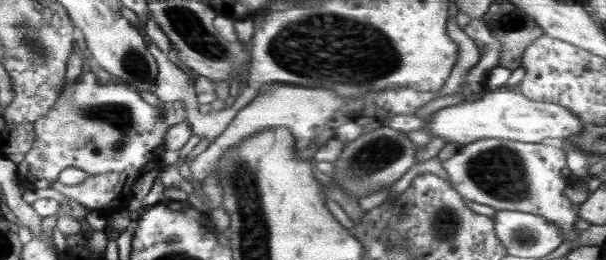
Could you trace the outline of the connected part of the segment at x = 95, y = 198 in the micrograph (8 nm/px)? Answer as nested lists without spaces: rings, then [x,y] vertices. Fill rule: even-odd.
[[[82,72],[75,83],[66,84],[65,92],[61,92],[49,113],[35,123],[36,141],[32,149],[25,154],[24,161],[18,164],[16,180],[18,185],[26,189],[55,189],[66,197],[74,199],[83,207],[91,210],[106,210],[121,199],[133,199],[133,185],[147,169],[143,169],[150,161],[159,162],[164,153],[163,138],[170,124],[185,121],[185,103],[178,100],[168,107],[153,107],[133,91],[127,84],[100,83],[93,72]],[[68,167],[78,167],[89,174],[84,182],[75,186],[62,184],[60,174]]]

